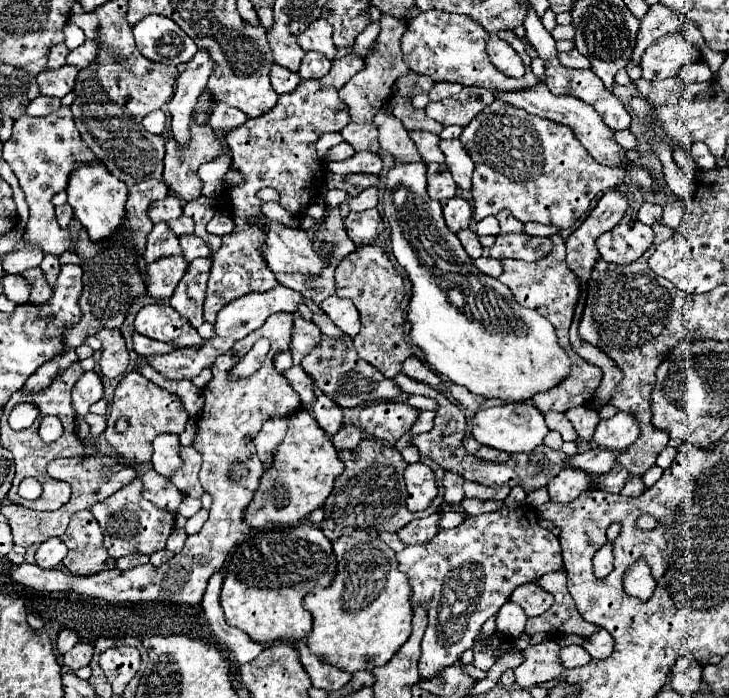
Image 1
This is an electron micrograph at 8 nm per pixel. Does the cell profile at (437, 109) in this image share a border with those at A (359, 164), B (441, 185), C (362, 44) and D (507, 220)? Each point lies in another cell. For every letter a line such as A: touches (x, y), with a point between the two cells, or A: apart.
A: apart
B: apart
C: apart
D: apart

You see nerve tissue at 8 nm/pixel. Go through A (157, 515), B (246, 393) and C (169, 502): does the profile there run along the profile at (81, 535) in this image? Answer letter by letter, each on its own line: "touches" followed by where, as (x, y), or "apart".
A: touches (102, 535)
B: touches (85, 574)
C: apart

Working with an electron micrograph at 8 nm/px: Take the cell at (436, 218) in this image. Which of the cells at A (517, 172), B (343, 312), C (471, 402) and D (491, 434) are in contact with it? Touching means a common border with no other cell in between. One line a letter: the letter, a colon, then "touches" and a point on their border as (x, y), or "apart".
A: apart
B: apart
C: touches (469, 390)
D: touches (517, 401)

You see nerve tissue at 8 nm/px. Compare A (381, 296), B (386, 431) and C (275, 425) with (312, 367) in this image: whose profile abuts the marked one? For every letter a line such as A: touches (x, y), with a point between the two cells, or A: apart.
A: touches (370, 362)
B: touches (379, 400)
C: apart

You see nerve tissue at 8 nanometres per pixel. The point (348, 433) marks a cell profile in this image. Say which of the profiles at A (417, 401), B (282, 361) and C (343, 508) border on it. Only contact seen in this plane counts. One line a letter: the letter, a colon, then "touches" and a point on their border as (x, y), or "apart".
A: apart
B: apart
C: touches (353, 450)

